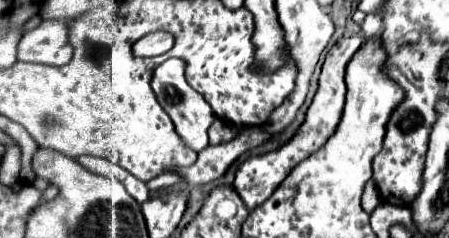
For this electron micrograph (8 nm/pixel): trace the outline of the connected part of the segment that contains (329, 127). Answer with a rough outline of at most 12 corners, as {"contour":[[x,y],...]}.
{"contour":[[364,42],[328,50],[304,124],[278,150],[240,162],[234,188],[248,210],[336,132],[344,70]]}

